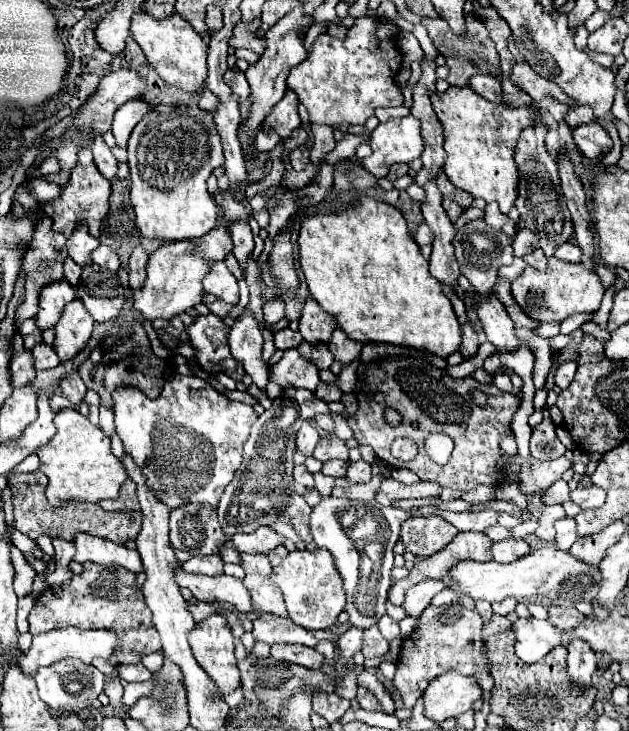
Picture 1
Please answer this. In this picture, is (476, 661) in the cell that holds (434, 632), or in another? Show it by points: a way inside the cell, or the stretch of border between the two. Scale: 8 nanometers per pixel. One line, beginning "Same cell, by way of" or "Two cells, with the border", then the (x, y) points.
Same cell, by way of (458, 648)

